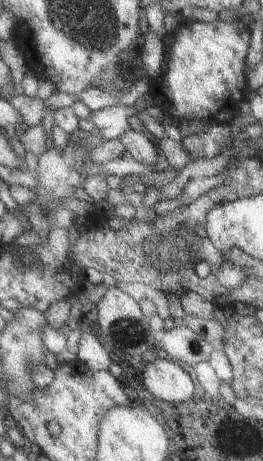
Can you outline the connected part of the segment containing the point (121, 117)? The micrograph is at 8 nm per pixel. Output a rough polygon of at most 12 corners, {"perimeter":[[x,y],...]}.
{"perimeter":[[116,104],[89,120],[99,135],[118,139],[131,129],[134,106]]}

